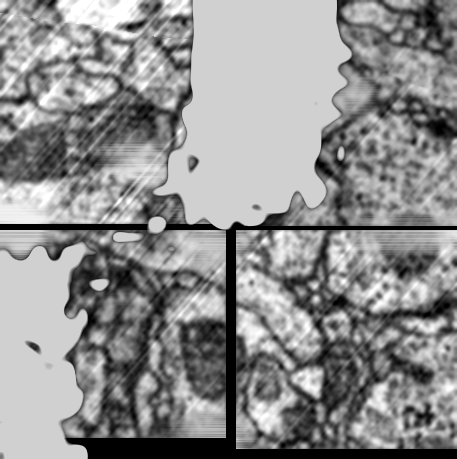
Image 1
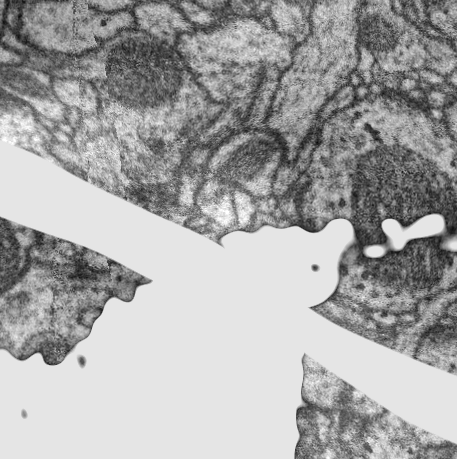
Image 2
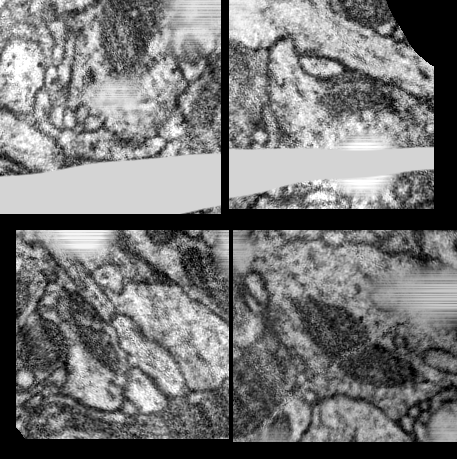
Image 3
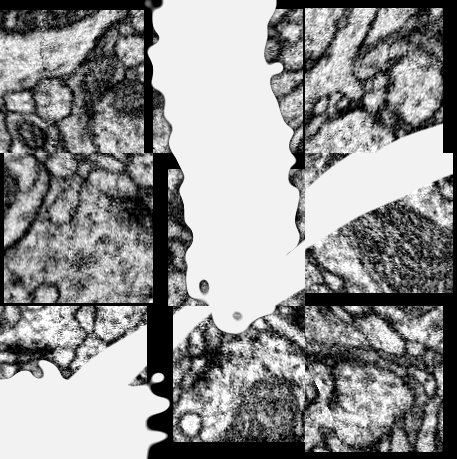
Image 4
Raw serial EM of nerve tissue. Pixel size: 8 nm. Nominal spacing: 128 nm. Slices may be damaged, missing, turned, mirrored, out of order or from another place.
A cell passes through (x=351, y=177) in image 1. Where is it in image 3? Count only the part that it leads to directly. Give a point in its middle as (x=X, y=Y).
(x=125, y=69)

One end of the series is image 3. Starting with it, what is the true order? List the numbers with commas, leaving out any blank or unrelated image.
3, 4, 2, 1

